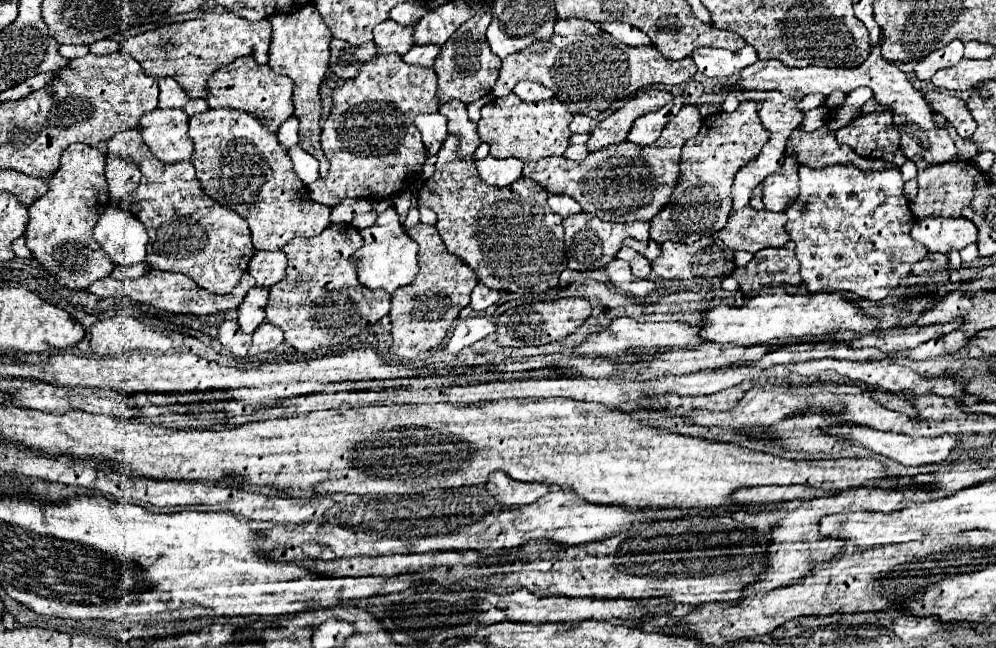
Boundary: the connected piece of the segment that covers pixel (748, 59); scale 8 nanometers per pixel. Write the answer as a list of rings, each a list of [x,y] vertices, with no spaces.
[[[745,45],[739,51],[699,47],[693,51],[691,57],[693,57],[699,73],[703,73],[707,77],[717,77],[717,79],[737,75],[741,69],[745,69],[757,61],[757,53],[749,45]]]

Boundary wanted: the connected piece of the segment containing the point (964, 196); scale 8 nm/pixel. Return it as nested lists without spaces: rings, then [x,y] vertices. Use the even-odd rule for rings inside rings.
[[[949,161],[949,163],[941,163],[941,165],[933,165],[929,169],[921,169],[919,171],[919,193],[917,197],[911,201],[911,213],[917,219],[925,219],[925,217],[959,217],[961,209],[967,207],[969,203],[973,203],[975,197],[975,175],[979,173],[979,169],[975,167],[973,161]]]

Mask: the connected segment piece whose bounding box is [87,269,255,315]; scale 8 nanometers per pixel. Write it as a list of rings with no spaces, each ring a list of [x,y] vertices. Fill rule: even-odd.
[[[151,269],[147,275],[139,277],[139,279],[131,279],[131,281],[119,281],[113,277],[105,277],[101,281],[95,281],[87,291],[95,293],[97,297],[131,297],[133,301],[151,305],[151,307],[159,307],[163,311],[169,313],[191,313],[191,315],[215,315],[215,313],[223,313],[229,309],[237,309],[241,305],[241,301],[245,299],[245,295],[249,293],[249,289],[255,287],[255,281],[249,273],[245,273],[245,277],[241,277],[237,289],[229,295],[215,295],[209,293],[205,289],[201,289],[197,283],[193,283],[189,277],[185,277],[183,273],[165,273],[165,271],[155,271]]]

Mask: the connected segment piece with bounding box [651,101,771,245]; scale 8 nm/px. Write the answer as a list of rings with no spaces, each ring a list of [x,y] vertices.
[[[741,101],[733,113],[709,115],[699,133],[681,151],[681,179],[669,203],[651,219],[651,239],[655,243],[679,241],[695,243],[703,235],[721,231],[731,213],[731,183],[735,173],[751,163],[769,141],[769,131],[761,125],[757,103]]]

